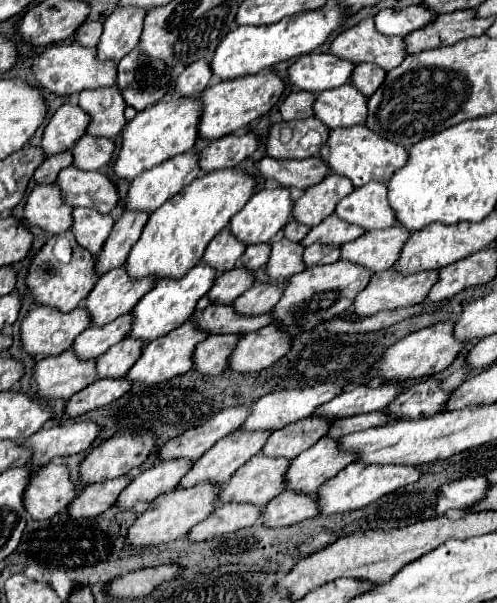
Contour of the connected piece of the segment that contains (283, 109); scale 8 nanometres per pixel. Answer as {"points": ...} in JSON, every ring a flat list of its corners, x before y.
{"points":[[291,91,285,101,279,105,279,113,283,121,291,121,291,119,305,119,311,117,311,105,315,101,313,93,307,91]]}

